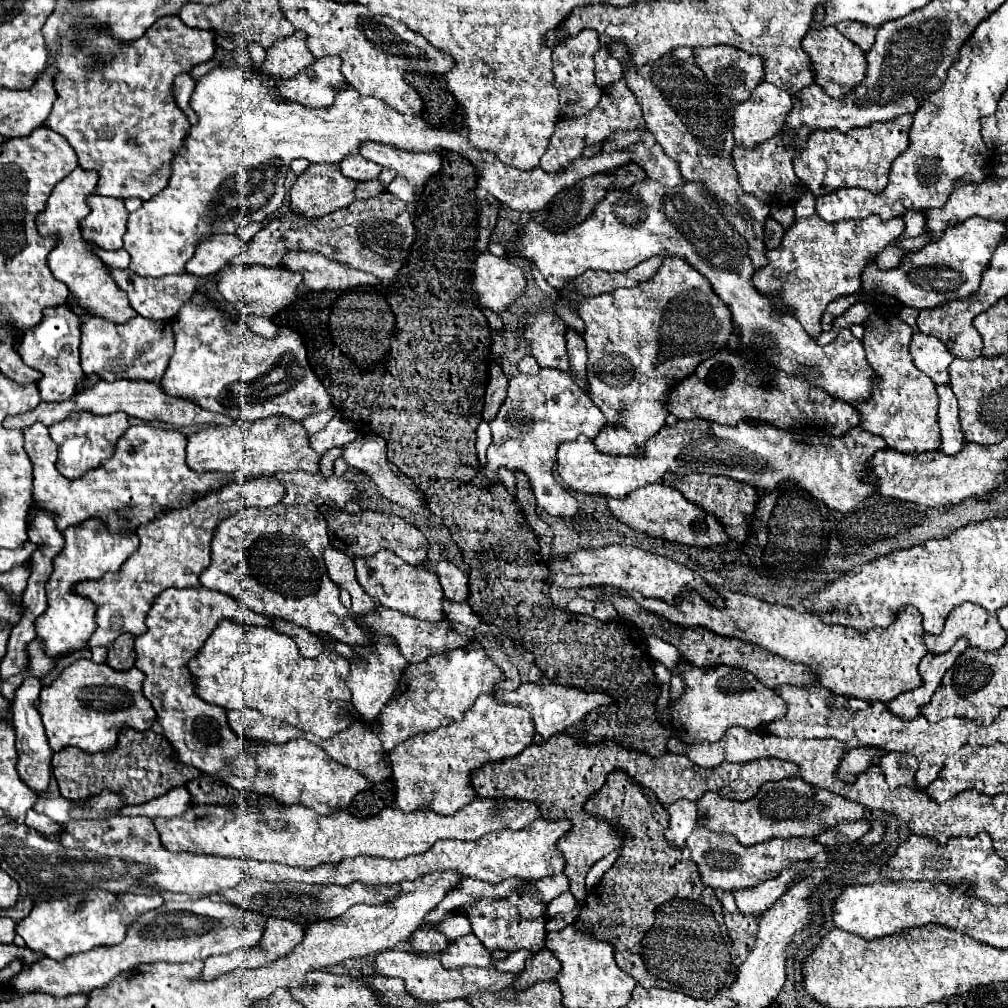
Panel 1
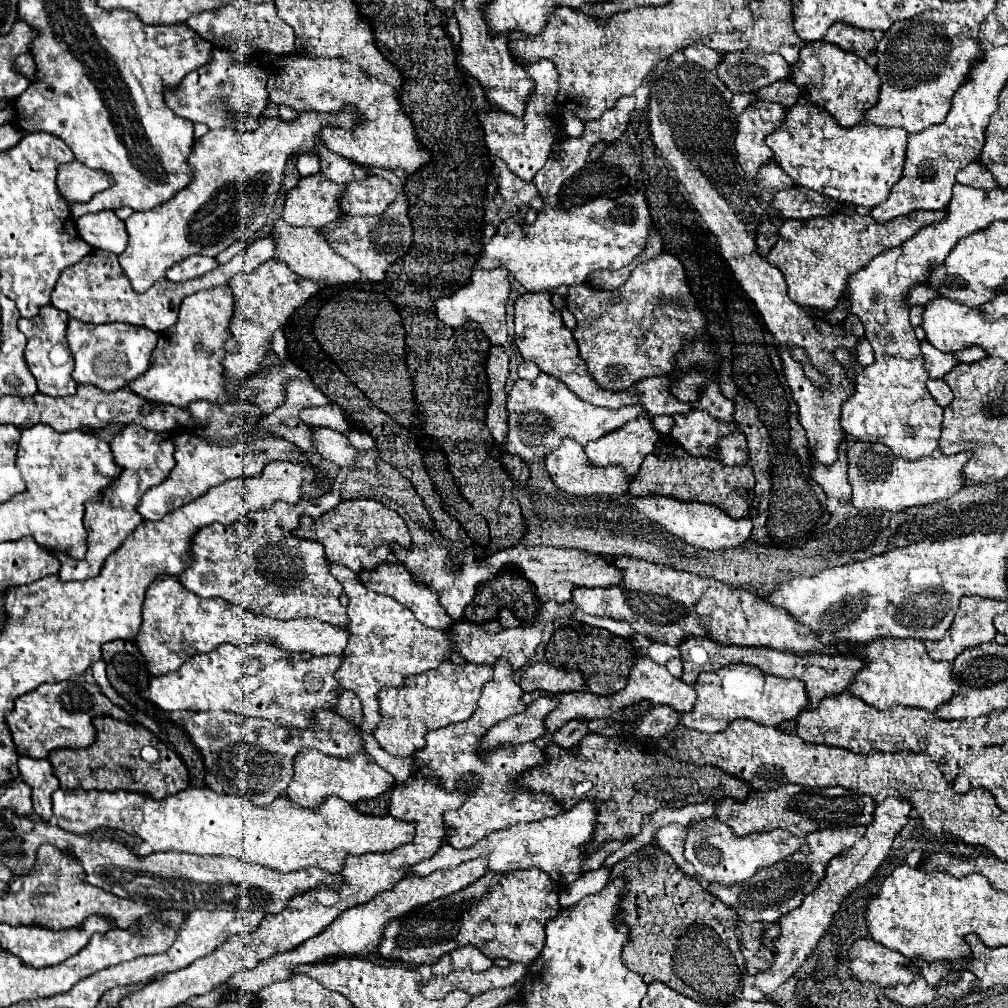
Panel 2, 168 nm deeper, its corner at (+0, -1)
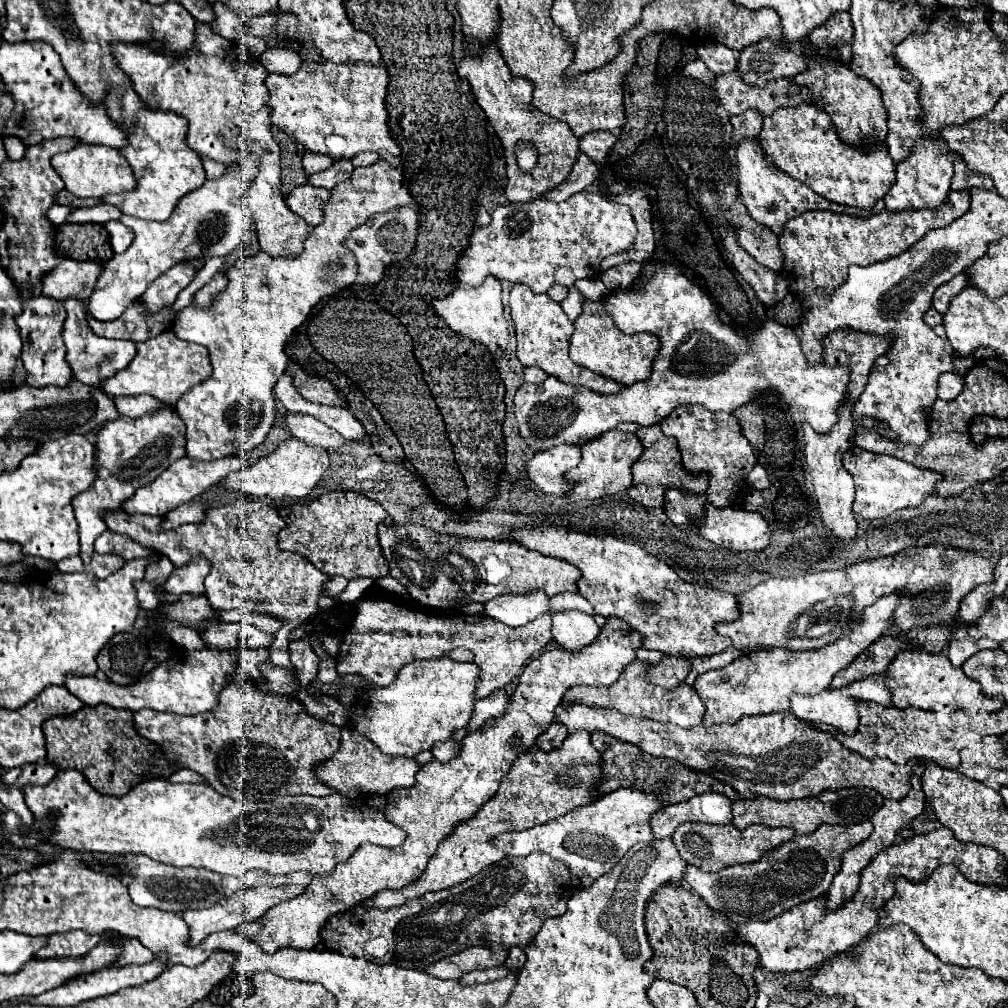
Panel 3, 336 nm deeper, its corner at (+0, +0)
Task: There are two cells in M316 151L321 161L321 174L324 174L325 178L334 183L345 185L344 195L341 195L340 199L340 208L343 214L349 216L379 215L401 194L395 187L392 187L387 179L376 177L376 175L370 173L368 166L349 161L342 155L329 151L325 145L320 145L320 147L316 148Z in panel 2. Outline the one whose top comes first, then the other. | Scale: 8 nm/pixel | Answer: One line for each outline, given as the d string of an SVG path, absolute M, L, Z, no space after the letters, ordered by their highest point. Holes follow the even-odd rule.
M320 145L320 147L316 148L316 151L321 161L321 174L324 174L325 178L334 183L345 185L373 175L370 173L368 166L349 161L342 155L329 151L325 145Z
M369 175L360 181L345 184L340 208L343 214L349 216L379 215L400 194L387 179Z

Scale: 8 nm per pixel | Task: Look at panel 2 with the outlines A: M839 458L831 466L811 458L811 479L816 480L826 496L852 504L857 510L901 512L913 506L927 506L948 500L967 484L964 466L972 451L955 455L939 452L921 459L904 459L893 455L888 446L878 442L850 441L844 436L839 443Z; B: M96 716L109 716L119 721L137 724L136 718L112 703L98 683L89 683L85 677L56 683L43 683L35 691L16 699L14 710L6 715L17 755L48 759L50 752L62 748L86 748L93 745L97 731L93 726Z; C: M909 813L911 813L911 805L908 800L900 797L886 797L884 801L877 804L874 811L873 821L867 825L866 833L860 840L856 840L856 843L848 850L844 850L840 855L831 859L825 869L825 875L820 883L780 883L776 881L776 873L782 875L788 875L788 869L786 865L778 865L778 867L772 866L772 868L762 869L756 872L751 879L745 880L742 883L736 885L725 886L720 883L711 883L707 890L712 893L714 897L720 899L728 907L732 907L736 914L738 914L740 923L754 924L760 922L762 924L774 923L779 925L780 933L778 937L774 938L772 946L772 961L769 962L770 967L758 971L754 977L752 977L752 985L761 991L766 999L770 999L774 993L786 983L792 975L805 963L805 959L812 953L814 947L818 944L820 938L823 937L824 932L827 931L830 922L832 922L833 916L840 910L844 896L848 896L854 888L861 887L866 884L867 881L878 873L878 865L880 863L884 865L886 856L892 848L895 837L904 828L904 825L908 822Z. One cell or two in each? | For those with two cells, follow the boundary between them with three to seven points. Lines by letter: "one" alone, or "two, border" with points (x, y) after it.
A: two, border (851, 442), (846, 453), (846, 477), (850, 485), (851, 503)
B: one
C: two, border (819, 885), (808, 892), (797, 906), (775, 921)

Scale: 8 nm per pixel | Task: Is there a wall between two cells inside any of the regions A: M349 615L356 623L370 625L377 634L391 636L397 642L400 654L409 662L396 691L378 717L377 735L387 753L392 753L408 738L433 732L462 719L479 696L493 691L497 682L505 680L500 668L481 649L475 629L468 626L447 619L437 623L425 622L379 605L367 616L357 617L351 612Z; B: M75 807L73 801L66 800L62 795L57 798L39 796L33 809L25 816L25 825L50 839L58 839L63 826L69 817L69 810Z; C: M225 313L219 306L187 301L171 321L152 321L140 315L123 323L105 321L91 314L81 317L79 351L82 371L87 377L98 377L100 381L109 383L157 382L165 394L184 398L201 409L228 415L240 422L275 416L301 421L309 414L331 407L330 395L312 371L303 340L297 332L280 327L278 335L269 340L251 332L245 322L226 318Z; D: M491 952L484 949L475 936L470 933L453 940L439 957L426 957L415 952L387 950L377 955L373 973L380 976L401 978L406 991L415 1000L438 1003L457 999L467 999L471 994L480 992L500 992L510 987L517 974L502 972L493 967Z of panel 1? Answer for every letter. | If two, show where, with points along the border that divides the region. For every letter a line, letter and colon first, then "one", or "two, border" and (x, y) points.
A: two, border (475, 638), (465, 645), (449, 649), (446, 652), (436, 653), (415, 664), (409, 664)
B: two, border (33, 808), (37, 813), (47, 815), (60, 825)
C: two, border (171, 321), (172, 352), (167, 361), (167, 367), (158, 382)
D: two, border (439, 957), (439, 962), (446, 969), (463, 966), (486, 967), (490, 964), (492, 965)

